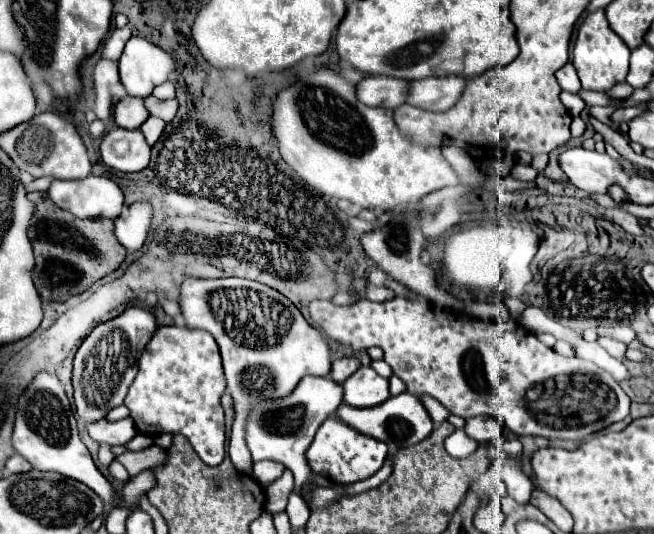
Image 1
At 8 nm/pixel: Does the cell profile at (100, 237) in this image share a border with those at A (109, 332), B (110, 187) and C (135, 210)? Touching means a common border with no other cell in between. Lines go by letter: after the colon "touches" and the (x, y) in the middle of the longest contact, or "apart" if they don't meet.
A: apart
B: touches (72, 212)
C: touches (118, 240)

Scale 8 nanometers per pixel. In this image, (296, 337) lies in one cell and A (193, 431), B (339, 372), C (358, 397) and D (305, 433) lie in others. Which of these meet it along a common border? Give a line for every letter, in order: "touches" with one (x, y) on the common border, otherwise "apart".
A: touches (217, 347)
B: touches (331, 365)
C: apart
D: touches (272, 399)

